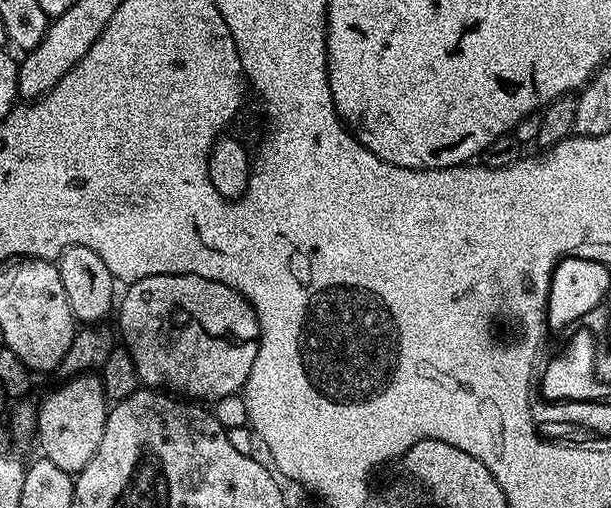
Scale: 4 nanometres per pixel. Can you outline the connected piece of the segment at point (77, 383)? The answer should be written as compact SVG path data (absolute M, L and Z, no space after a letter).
M85 373L63 380L61 387L56 387L38 407L37 426L40 435L40 447L43 458L54 461L58 469L75 476L86 465L90 457L98 453L102 433L106 429L106 417L110 410L110 400L104 394L100 380L95 374Z

